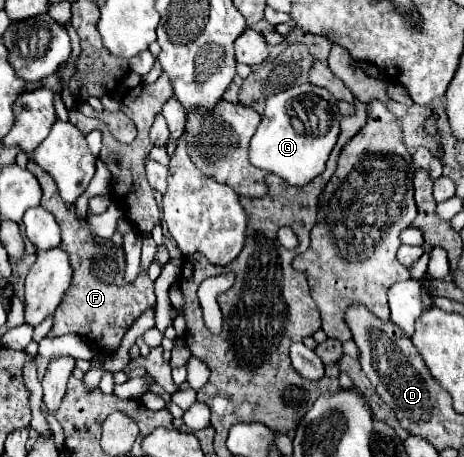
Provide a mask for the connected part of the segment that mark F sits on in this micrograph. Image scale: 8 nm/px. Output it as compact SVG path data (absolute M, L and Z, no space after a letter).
M34 161L28 163L28 171L40 181L40 187L44 191L40 205L56 217L56 221L62 229L60 247L70 253L70 263L74 269L72 283L54 313L52 333L54 335L76 333L76 335L88 339L90 343L94 343L98 349L104 349L104 347L118 349L128 327L146 309L152 309L156 305L154 281L150 281L146 271L140 271L132 283L126 281L124 279L124 273L126 273L124 247L114 245L110 239L98 241L90 229L90 223L86 221L86 217L78 217L76 205L66 205L66 201L62 201L54 179L44 169L38 169L38 165Z

